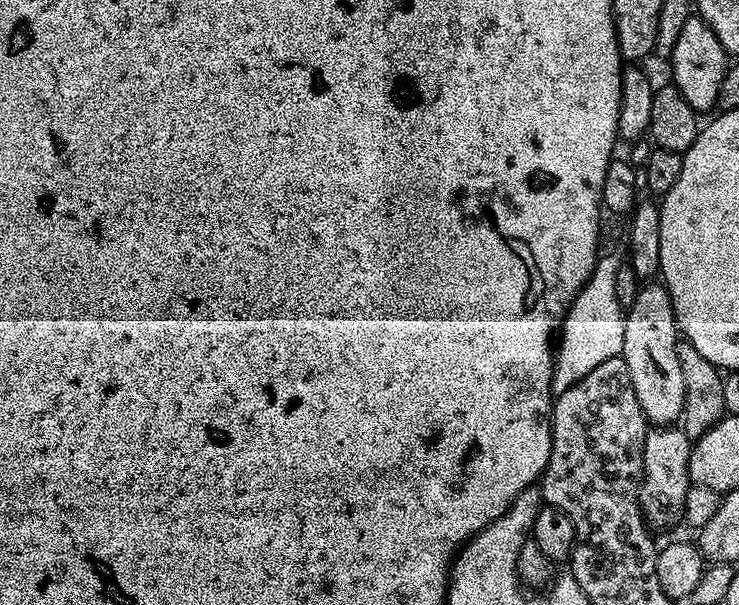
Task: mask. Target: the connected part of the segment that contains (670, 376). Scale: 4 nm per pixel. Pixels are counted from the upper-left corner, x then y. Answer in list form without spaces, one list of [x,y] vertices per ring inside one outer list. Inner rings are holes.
[[[644,282],[637,287],[634,306],[626,310],[620,355],[630,366],[630,382],[634,382],[638,406],[642,406],[649,425],[675,425],[684,409],[686,385],[682,382],[682,362],[678,358],[676,315],[663,283]]]

